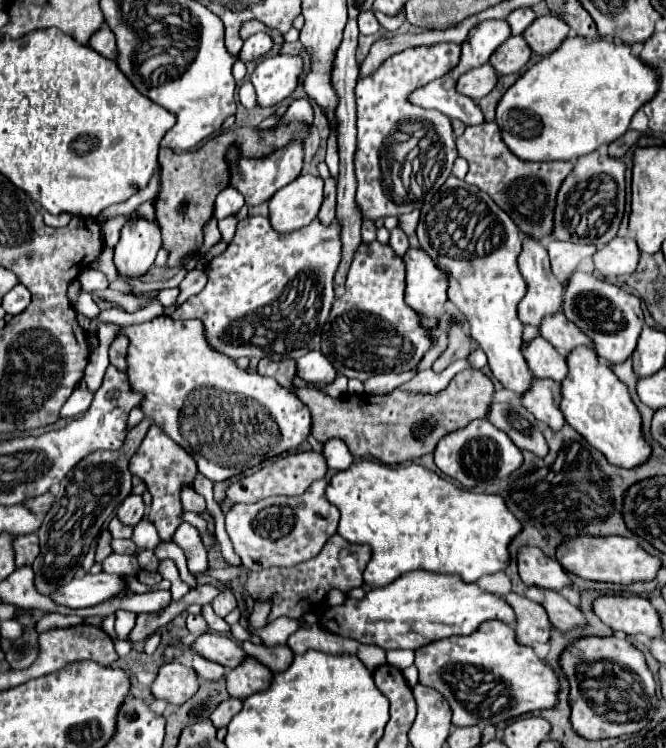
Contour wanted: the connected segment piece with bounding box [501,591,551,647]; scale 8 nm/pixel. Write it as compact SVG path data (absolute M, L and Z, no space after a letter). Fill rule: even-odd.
M513 591L501 595L517 613L517 619L515 619L515 639L519 645L525 645L525 647L533 647L535 643L547 643L549 639L549 619L547 619L547 613L545 609L527 599L527 597L521 597Z

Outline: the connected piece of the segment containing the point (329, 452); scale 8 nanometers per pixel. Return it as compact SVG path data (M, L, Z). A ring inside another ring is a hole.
M331 437L323 443L323 451L321 455L325 457L327 461L327 467L333 469L333 471L341 471L341 469L347 469L351 463L353 463L353 455L349 453L347 445L337 439L337 437Z

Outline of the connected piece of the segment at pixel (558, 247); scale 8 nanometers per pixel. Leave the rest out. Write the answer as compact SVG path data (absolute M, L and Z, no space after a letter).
M549 241L547 245L549 257L551 257L551 271L557 279L569 277L577 265L585 259L591 257L597 247L595 245L577 245L569 241Z

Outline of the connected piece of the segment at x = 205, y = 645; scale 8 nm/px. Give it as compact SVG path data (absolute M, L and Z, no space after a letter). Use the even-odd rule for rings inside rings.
M203 633L189 647L193 651L197 651L201 657L215 661L229 669L237 667L241 663L241 659L245 657L241 645L223 633Z

